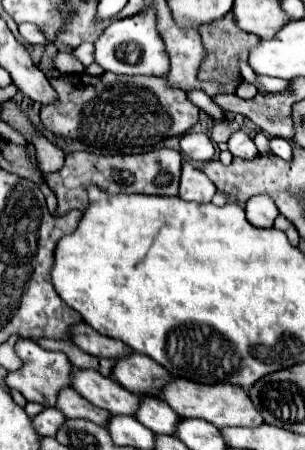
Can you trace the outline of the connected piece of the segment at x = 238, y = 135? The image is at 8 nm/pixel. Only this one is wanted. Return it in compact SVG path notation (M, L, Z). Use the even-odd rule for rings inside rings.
M242 130L232 134L232 138L228 140L228 150L232 152L232 156L244 158L244 160L252 160L252 158L258 156L258 150L256 150L254 140Z

